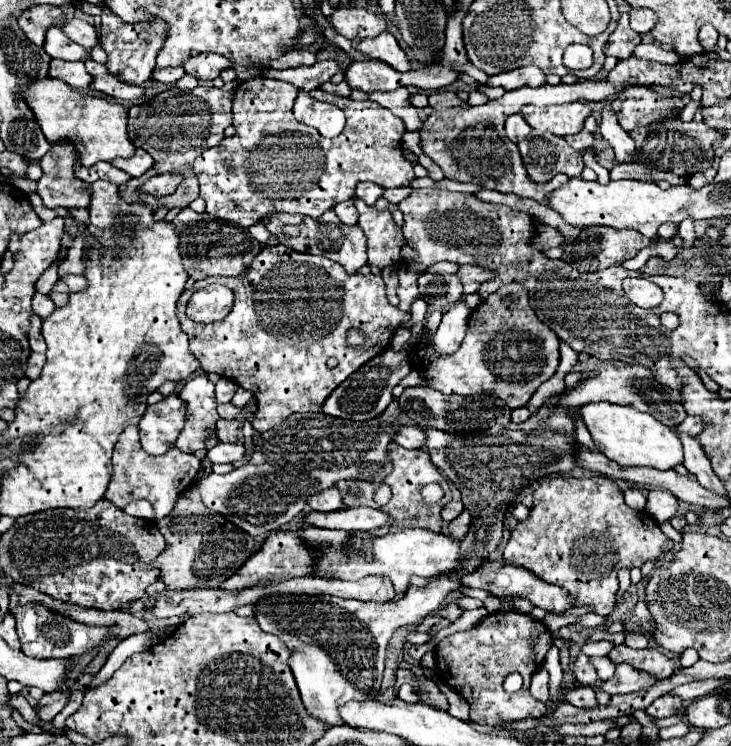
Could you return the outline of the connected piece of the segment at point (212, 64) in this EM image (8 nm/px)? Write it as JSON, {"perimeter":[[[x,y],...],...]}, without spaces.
{"perimeter":[[[202,52],[202,54],[196,54],[192,58],[188,58],[182,68],[192,74],[194,78],[202,80],[202,82],[210,82],[214,78],[220,76],[222,70],[228,70],[228,68],[234,68],[234,62],[220,56],[220,54],[212,54],[212,52]]]}

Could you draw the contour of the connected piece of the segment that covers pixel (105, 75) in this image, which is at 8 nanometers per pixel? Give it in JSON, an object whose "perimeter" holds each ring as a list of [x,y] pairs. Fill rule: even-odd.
{"perimeter":[[[86,60],[86,68],[92,74],[92,90],[102,92],[106,96],[112,96],[116,100],[136,100],[144,94],[140,86],[132,86],[126,82],[120,82],[114,74],[106,70],[104,64],[98,64],[94,60]]]}

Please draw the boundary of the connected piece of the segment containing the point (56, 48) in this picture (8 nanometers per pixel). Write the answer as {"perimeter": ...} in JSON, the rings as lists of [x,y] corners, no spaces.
{"perimeter":[[[58,26],[48,28],[44,50],[48,52],[50,58],[60,58],[60,60],[82,60],[86,56],[86,50],[82,46],[76,46],[76,42],[70,42],[70,38],[62,34]]]}

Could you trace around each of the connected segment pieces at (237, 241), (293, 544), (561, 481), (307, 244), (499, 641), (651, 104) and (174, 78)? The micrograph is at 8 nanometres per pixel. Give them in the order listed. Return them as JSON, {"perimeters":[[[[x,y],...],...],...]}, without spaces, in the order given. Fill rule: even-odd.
{"perimeters":[[[[184,208],[174,220],[174,230],[180,238],[180,254],[184,258],[184,270],[194,280],[204,280],[208,276],[238,276],[244,274],[248,264],[262,250],[260,242],[250,236],[248,230],[228,224],[210,214],[198,214],[192,208]]],[[[278,530],[272,532],[262,544],[262,548],[256,554],[252,554],[252,558],[248,558],[248,562],[244,562],[244,566],[236,570],[236,574],[232,574],[232,578],[222,582],[220,588],[238,594],[254,586],[266,586],[268,582],[284,582],[294,576],[320,576],[316,574],[316,570],[312,570],[312,558],[316,558],[316,554],[312,554],[312,550],[308,550],[308,546],[304,546],[304,542],[300,542],[300,538],[296,538],[294,532]]],[[[558,476],[556,478],[547,480],[534,492],[534,506],[530,508],[530,514],[526,520],[518,522],[516,528],[512,530],[512,536],[504,548],[504,562],[510,562],[510,564],[516,564],[516,566],[522,566],[526,570],[532,570],[536,572],[542,580],[550,582],[550,584],[556,584],[556,586],[562,586],[564,590],[568,590],[578,606],[594,606],[594,612],[596,614],[602,614],[602,616],[608,616],[612,610],[614,610],[614,602],[616,602],[616,592],[618,592],[618,570],[620,568],[640,568],[644,562],[648,560],[662,560],[668,552],[664,550],[664,546],[668,544],[668,538],[662,534],[660,526],[656,524],[656,520],[648,514],[648,512],[640,512],[640,510],[632,510],[630,506],[626,506],[624,498],[622,498],[622,490],[616,486],[614,480],[606,478],[606,476],[590,476],[590,478],[574,478],[570,476]]],[[[334,210],[324,212],[320,218],[308,218],[308,216],[292,218],[288,214],[268,214],[268,216],[262,218],[262,224],[268,228],[270,236],[274,236],[278,244],[288,246],[296,252],[326,256],[326,258],[342,264],[348,274],[356,274],[358,268],[362,268],[366,264],[366,238],[364,238],[364,232],[360,230],[360,226],[342,224],[338,220],[338,216],[334,214]],[[286,224],[296,224],[300,228],[300,236],[298,238],[286,238],[282,234],[282,226],[286,226]]],[[[516,610],[488,614],[478,626],[466,632],[456,632],[436,646],[436,664],[440,678],[470,704],[470,720],[484,726],[502,726],[524,718],[542,718],[546,704],[536,700],[528,686],[534,670],[544,662],[552,646],[552,634],[544,622]],[[520,672],[524,678],[522,690],[508,694],[502,682],[508,674]]],[[[630,86],[612,102],[612,110],[618,116],[620,126],[624,126],[628,132],[636,126],[648,126],[662,118],[678,116],[682,106],[682,98],[660,96],[656,90],[646,86]]],[[[156,68],[152,72],[152,78],[158,80],[158,82],[164,82],[164,84],[174,84],[178,82],[186,72],[182,68]]]]}

